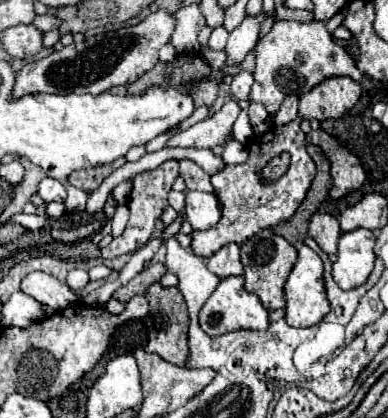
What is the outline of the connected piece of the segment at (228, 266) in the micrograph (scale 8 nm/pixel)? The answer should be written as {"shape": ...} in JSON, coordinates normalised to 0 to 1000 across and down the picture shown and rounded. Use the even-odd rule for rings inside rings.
{"shape":[[[593,581],[572,591],[552,612],[536,617],[536,641],[567,665],[624,656],[624,627],[619,624],[619,589]]]}

